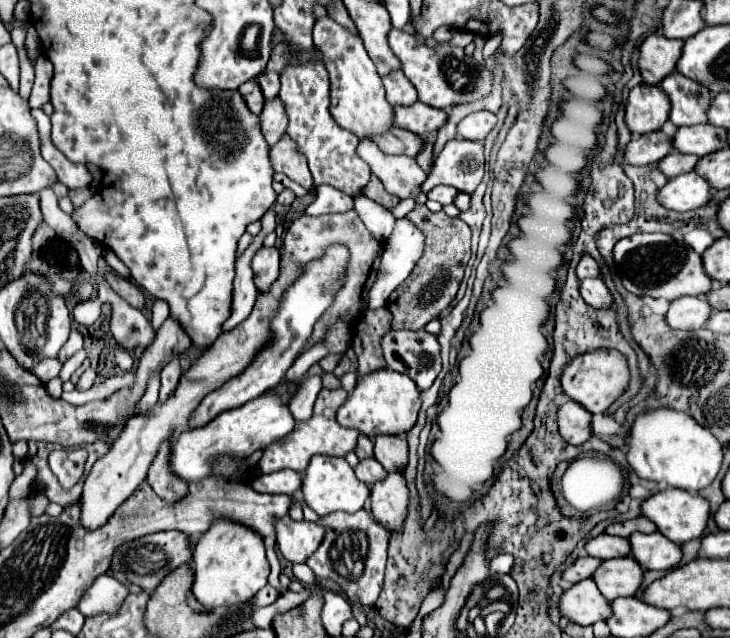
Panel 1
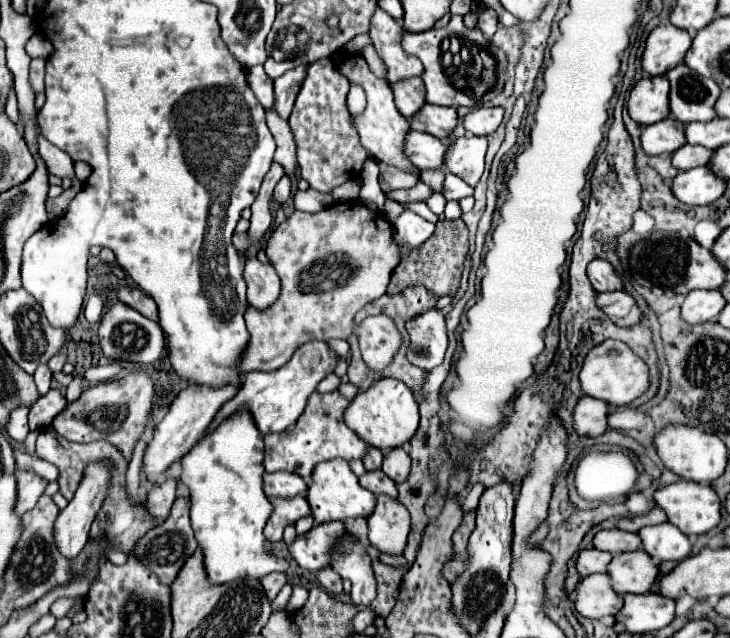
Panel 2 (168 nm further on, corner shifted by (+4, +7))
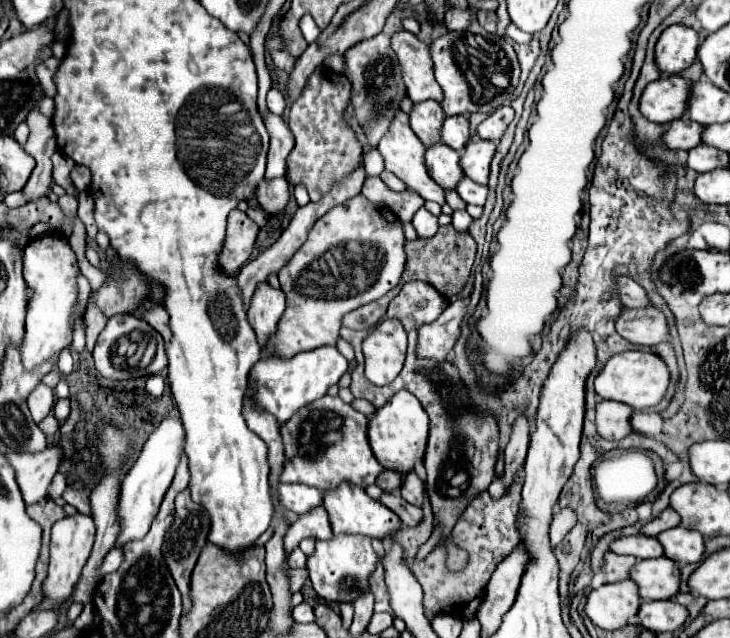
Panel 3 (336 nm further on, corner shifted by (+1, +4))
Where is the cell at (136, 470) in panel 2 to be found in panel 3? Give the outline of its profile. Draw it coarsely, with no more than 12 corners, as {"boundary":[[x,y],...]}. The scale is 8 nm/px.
{"boundary":[[112,547],[100,567],[100,577],[118,571],[124,549]]}

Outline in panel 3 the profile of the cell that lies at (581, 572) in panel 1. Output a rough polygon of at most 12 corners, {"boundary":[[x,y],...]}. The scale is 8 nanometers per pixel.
{"boundary":[[606,553],[602,571],[606,581],[628,579],[636,557]]}

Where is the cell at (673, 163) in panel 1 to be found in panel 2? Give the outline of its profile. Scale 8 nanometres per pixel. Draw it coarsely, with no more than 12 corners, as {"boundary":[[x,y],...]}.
{"boundary":[[685,144],[673,152],[673,166],[691,170],[707,166],[713,150]]}

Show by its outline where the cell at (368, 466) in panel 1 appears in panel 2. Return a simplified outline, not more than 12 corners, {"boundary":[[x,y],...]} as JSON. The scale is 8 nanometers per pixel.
{"boundary":[[367,472],[359,478],[375,496],[397,498],[395,482],[387,474]]}

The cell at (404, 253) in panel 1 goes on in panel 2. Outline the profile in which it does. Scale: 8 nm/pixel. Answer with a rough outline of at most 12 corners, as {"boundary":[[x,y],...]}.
{"boundary":[[413,210],[397,218],[395,238],[413,248],[433,234],[435,224]]}

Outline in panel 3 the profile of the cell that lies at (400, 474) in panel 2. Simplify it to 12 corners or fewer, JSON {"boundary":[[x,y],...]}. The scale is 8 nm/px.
{"boundary":[[410,471],[398,493],[412,505],[422,505],[424,483]]}

